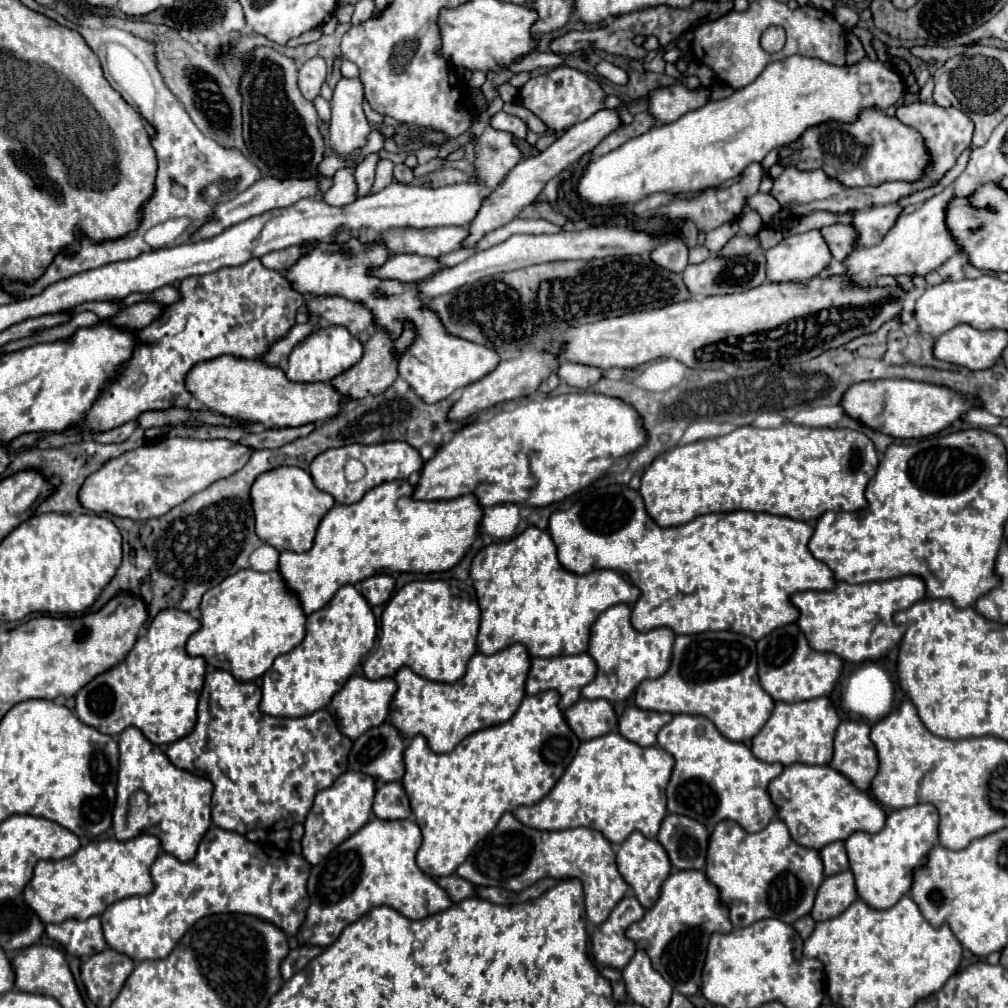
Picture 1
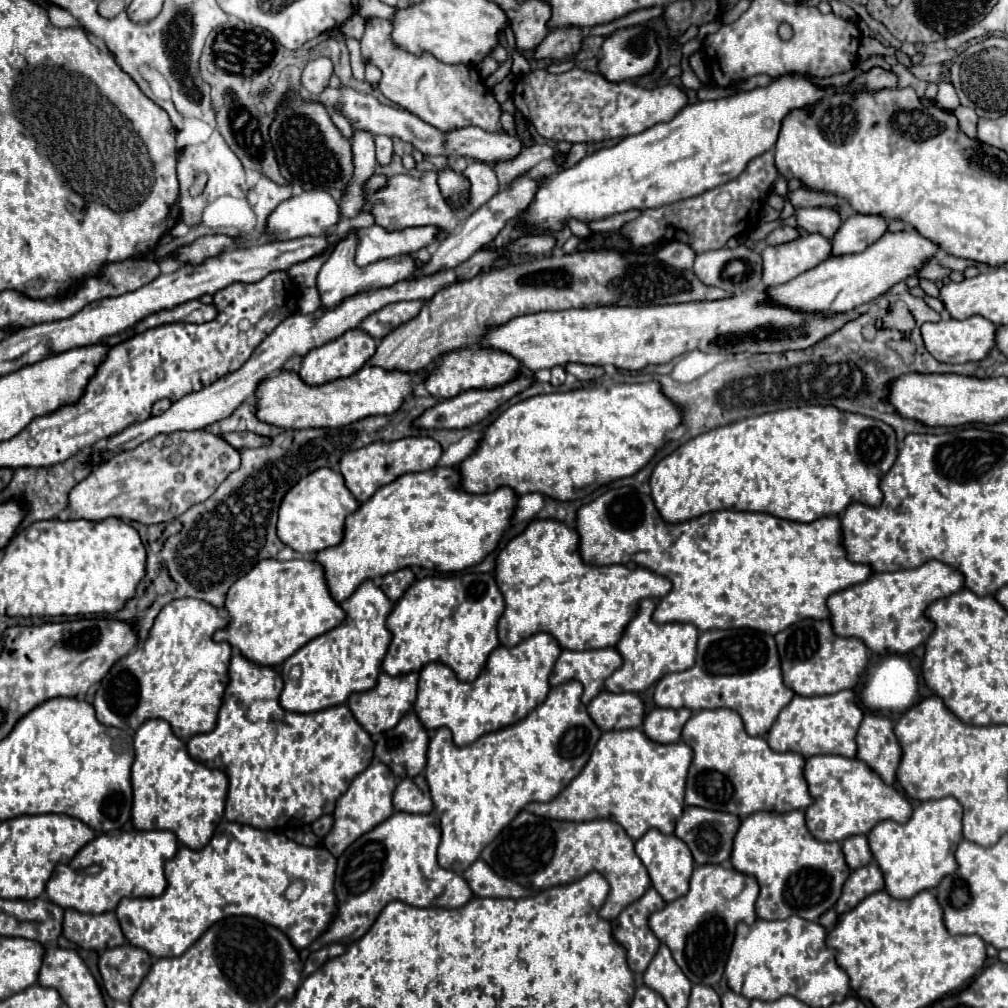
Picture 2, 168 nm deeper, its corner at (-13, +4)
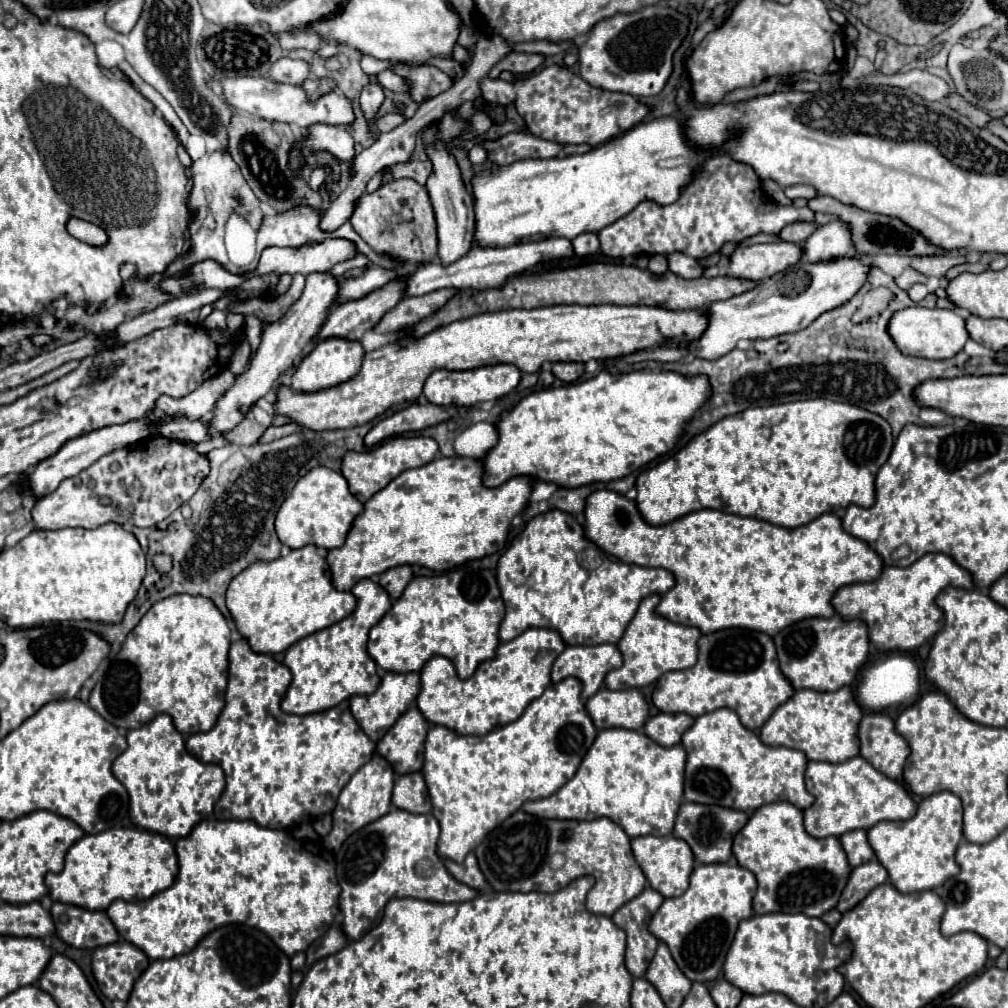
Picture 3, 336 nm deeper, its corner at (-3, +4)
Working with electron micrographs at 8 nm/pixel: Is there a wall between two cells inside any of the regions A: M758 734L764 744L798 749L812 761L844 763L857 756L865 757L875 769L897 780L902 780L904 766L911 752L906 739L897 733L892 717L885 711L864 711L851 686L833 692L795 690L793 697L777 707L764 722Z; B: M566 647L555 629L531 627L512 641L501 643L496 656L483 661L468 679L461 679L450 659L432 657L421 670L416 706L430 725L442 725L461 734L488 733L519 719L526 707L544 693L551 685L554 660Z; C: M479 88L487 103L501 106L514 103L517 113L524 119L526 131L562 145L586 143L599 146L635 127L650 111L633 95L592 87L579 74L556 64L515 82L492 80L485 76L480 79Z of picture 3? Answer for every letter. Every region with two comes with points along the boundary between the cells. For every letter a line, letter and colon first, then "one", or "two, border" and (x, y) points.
A: two, border (864, 711), (857, 730), (859, 755)
B: one
C: one

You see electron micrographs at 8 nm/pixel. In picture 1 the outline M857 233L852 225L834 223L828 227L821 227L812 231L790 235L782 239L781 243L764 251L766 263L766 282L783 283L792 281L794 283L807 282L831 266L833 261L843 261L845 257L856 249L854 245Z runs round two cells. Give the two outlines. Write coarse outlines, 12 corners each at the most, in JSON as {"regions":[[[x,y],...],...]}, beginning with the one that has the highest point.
{"regions":[[[834,223],[818,231],[833,261],[845,260],[857,233],[850,224]],[[818,229],[764,251],[766,282],[807,282],[833,257]]]}

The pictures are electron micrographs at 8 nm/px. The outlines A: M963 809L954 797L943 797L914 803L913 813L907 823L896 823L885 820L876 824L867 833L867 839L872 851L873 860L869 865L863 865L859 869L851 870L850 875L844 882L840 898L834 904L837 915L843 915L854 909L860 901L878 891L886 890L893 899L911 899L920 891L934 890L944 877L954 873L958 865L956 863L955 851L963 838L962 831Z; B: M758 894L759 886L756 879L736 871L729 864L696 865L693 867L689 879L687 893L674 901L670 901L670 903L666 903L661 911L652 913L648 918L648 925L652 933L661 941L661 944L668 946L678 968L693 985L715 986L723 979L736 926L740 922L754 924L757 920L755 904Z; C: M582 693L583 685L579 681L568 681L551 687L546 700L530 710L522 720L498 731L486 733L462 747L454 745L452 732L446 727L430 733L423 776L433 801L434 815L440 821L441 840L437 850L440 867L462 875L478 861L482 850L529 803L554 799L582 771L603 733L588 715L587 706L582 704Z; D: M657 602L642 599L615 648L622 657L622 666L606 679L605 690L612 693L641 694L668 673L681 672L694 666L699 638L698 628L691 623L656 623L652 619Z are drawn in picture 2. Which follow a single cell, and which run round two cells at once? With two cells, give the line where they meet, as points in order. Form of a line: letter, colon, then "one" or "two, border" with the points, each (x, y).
A: two, border (873, 859), (883, 878), (884, 889)
B: one
C: one
D: one

